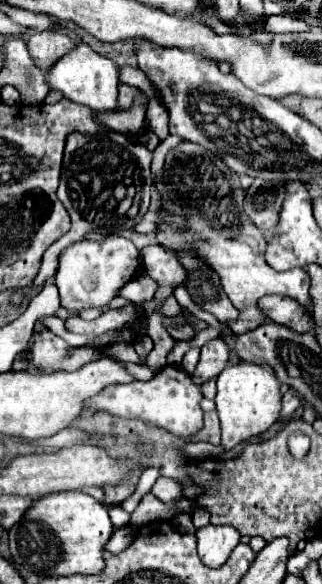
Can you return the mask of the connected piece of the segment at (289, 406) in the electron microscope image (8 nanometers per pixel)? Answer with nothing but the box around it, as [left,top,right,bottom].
[280,391,302,421]

